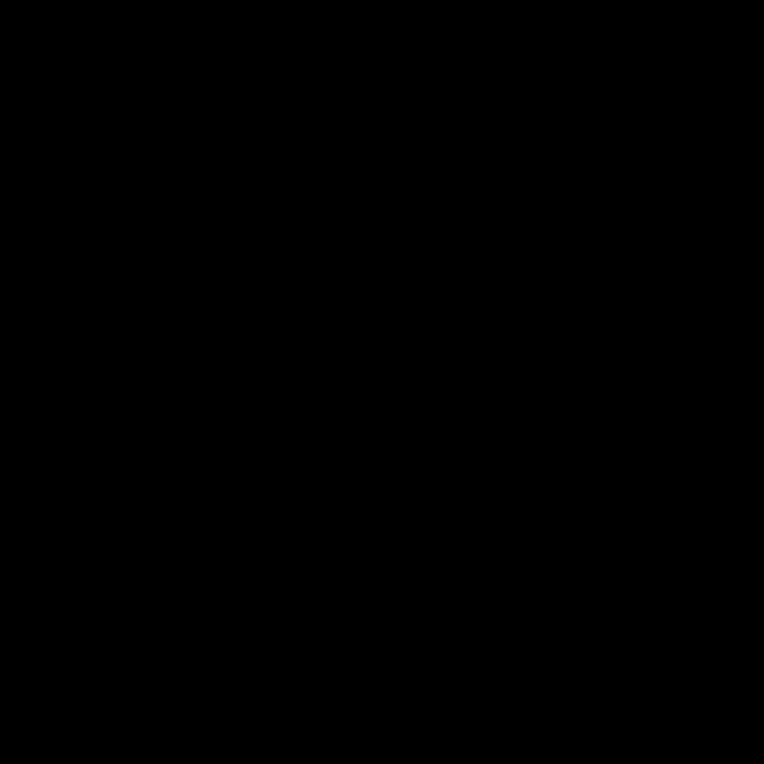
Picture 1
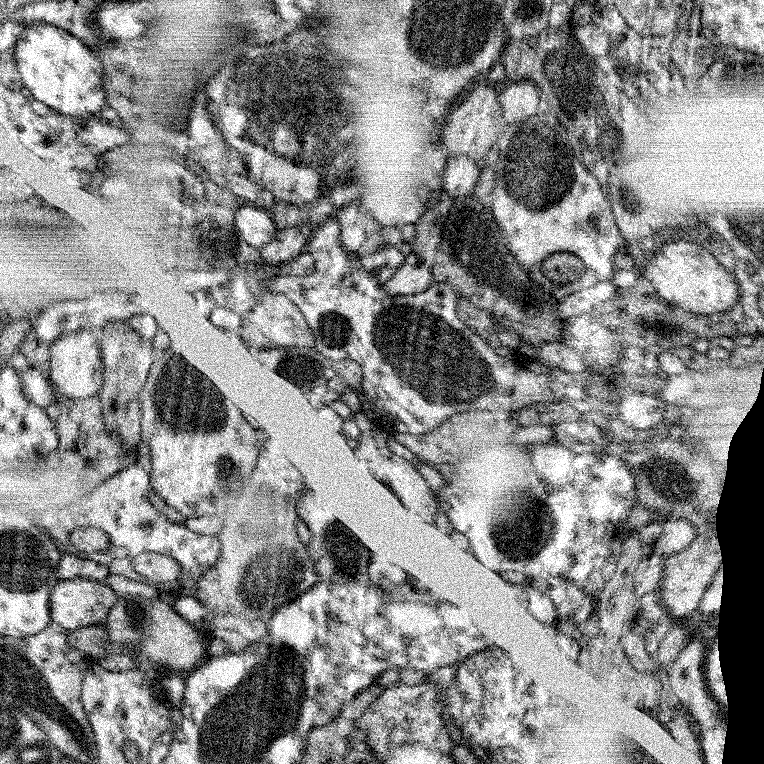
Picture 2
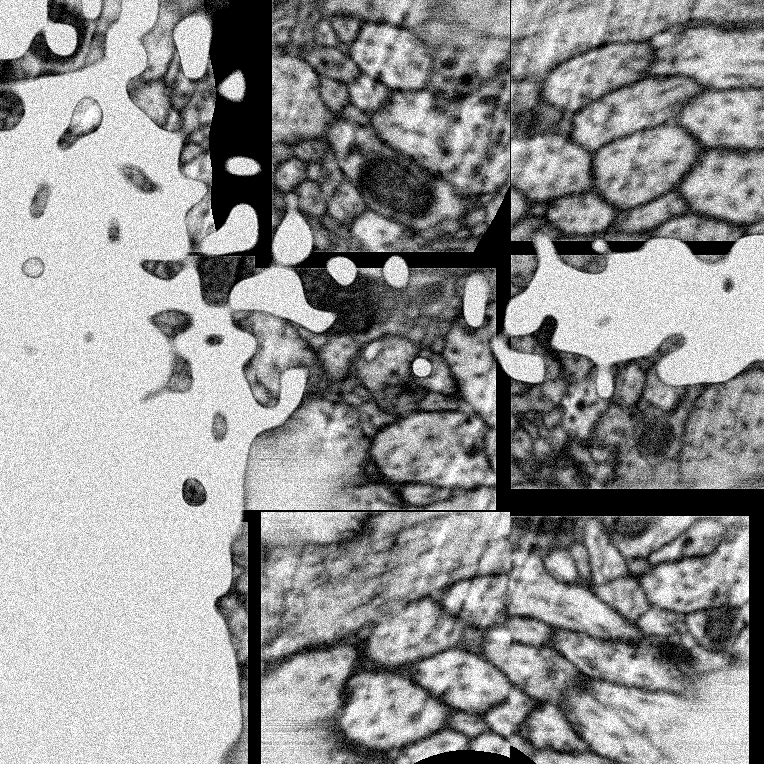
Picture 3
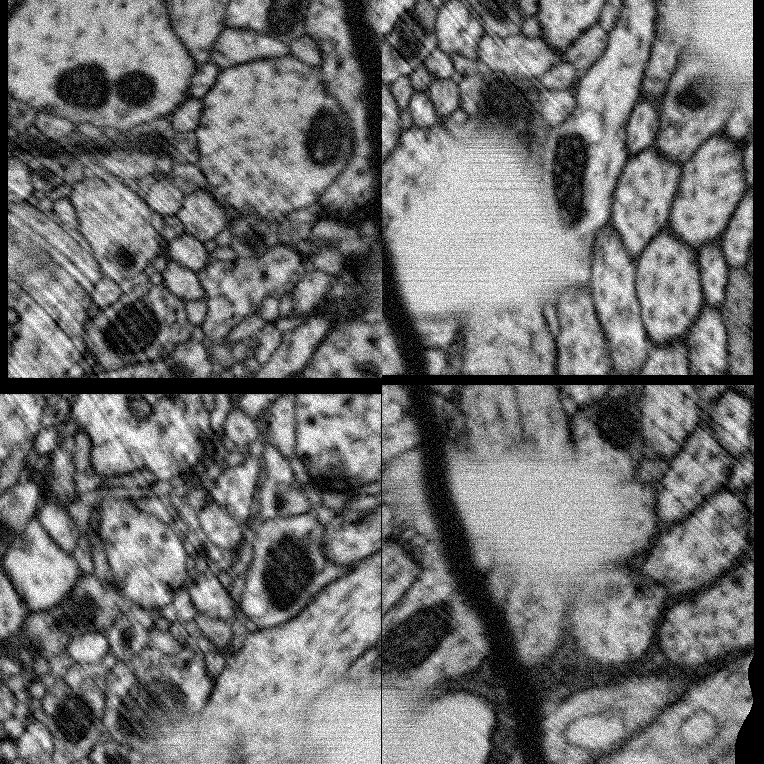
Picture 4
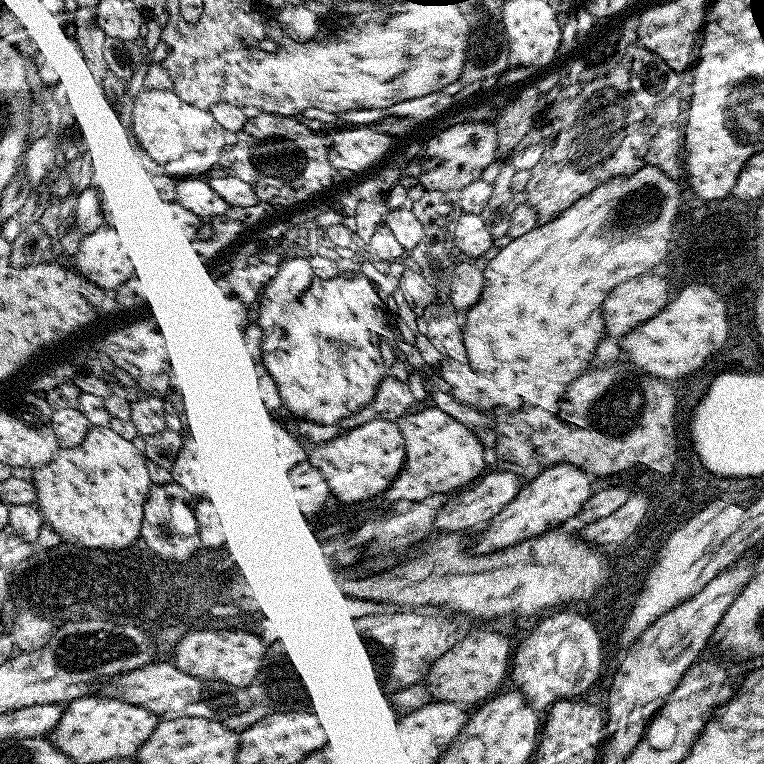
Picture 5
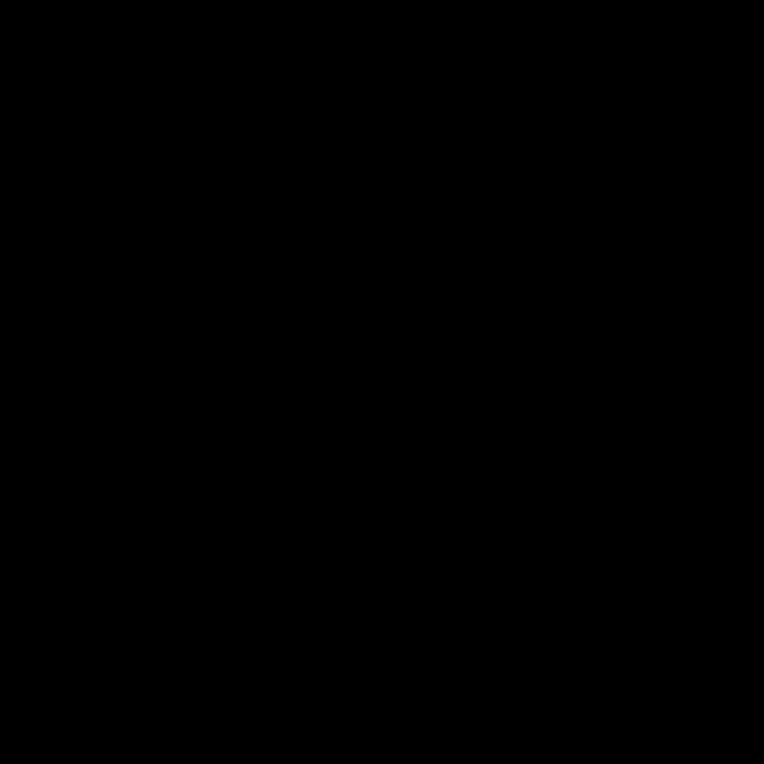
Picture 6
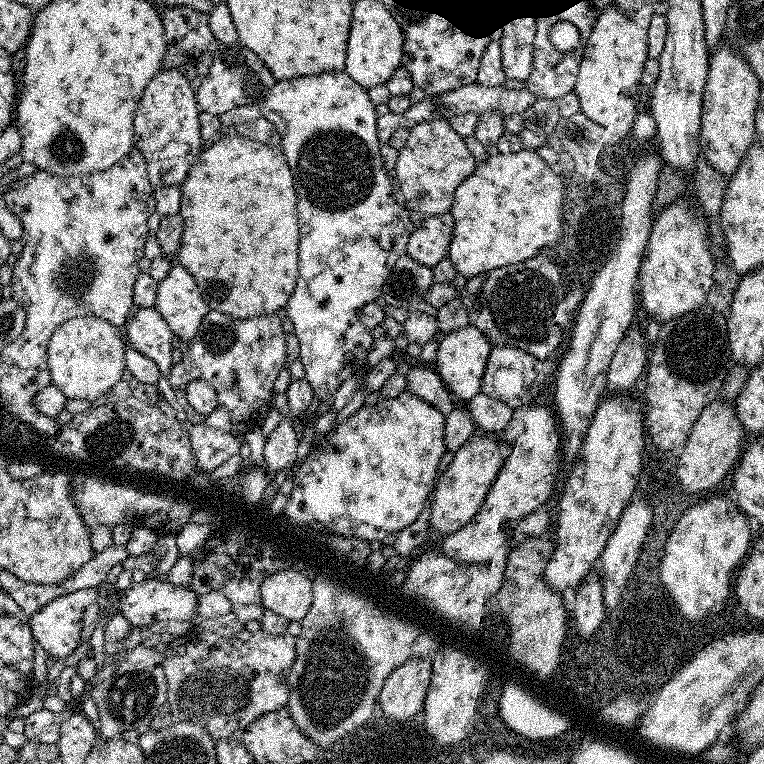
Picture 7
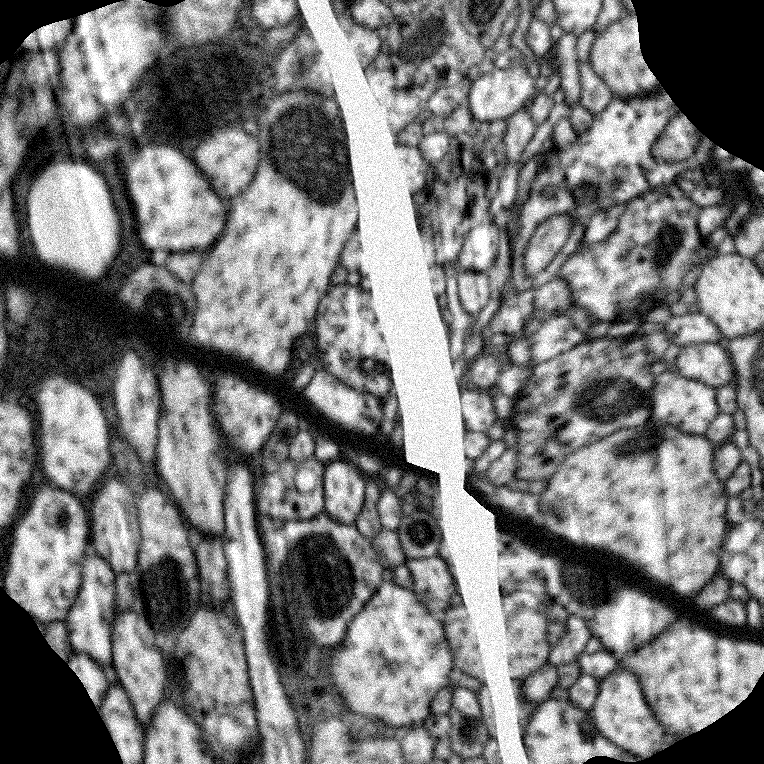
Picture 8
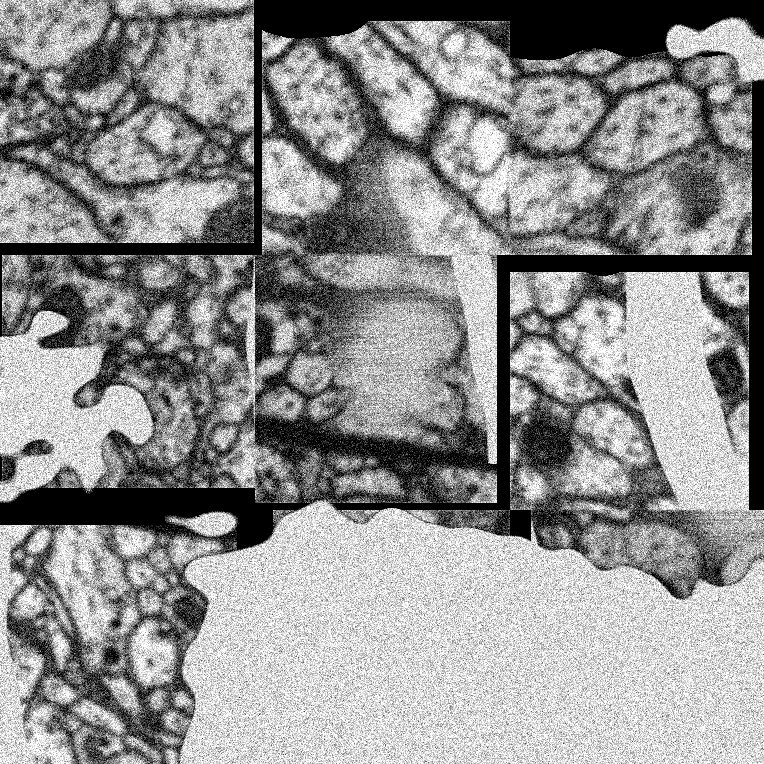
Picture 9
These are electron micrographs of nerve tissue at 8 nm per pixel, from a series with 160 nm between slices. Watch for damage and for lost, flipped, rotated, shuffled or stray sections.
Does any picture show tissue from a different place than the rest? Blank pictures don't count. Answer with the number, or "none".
2

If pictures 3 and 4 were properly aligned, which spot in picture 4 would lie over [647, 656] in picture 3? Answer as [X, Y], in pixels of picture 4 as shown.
[646, 34]

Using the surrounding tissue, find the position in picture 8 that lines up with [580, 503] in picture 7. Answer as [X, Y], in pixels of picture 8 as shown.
[191, 382]

